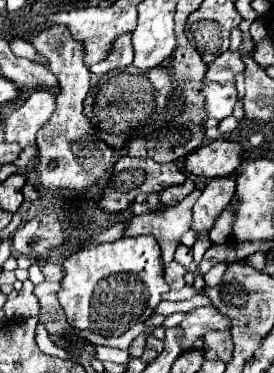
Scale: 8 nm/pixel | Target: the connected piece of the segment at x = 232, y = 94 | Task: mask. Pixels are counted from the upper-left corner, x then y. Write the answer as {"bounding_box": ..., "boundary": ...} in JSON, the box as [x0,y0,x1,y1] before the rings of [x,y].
{"bounding_box":[201,82,237,120],"boundary":[[[207,82],[201,88],[205,96],[205,112],[209,118],[223,120],[233,114],[237,90],[233,84],[217,84],[217,82]]]}

